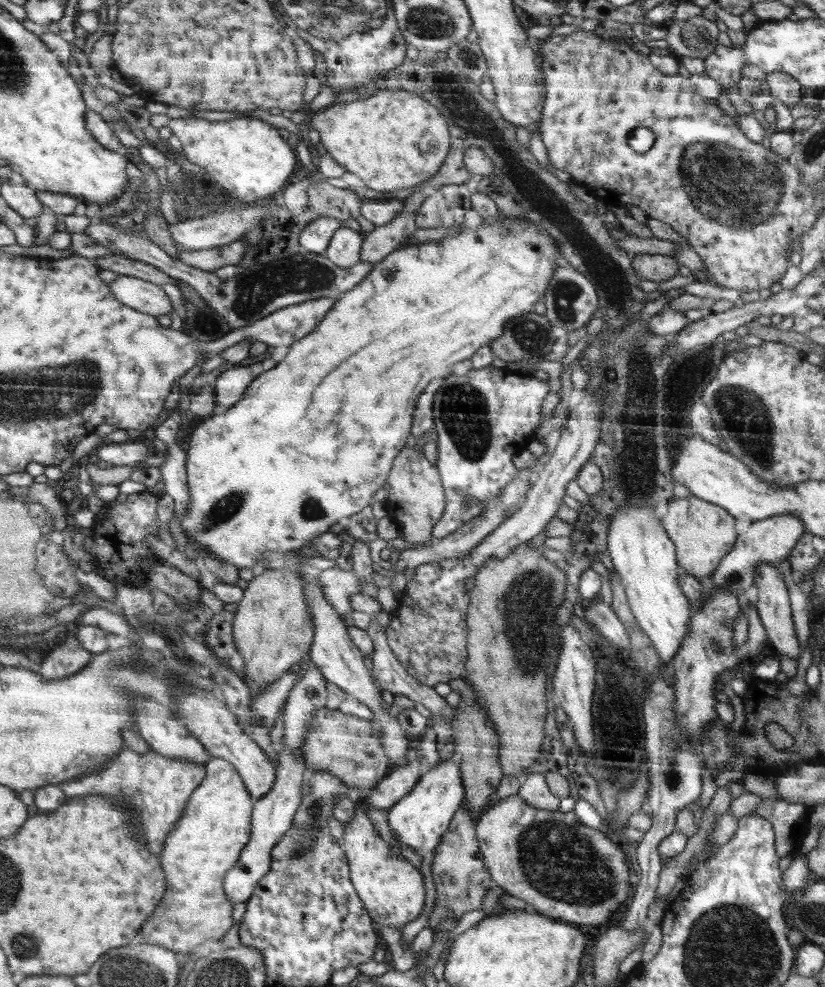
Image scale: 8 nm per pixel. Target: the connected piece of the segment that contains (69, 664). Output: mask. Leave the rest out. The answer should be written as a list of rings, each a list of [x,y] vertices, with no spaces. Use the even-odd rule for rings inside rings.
[[[80,642],[80,647],[72,649],[64,643],[49,652],[48,657],[43,659],[41,674],[51,680],[64,680],[72,678],[82,672],[94,659],[95,653],[88,650]]]

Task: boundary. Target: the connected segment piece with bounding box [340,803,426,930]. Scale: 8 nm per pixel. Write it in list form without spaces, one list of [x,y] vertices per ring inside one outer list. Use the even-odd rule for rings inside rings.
[[[359,804],[352,818],[344,823],[344,833],[342,835],[343,850],[346,852],[347,861],[351,862],[351,877],[352,882],[355,885],[355,889],[358,891],[359,897],[366,904],[367,910],[375,919],[376,926],[382,927],[394,927],[402,930],[404,925],[410,924],[413,920],[416,920],[424,908],[424,882],[422,882],[422,874],[420,869],[413,866],[406,858],[396,855],[378,833],[378,830],[372,825],[370,818],[367,815],[366,808]],[[382,908],[386,910],[386,916],[381,917],[376,910]]]

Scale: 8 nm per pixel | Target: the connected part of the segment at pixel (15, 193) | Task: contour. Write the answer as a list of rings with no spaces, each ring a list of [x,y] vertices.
[[[9,179],[1,186],[1,192],[10,206],[25,218],[42,216],[45,204],[39,199],[37,190],[28,186],[26,182],[16,183]]]

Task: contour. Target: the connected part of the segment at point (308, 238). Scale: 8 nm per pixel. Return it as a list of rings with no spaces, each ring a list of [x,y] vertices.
[[[331,216],[316,217],[309,225],[306,225],[299,236],[299,244],[303,251],[322,254],[328,247],[333,234],[343,226],[347,226],[356,232],[364,232],[356,219],[339,221]]]

